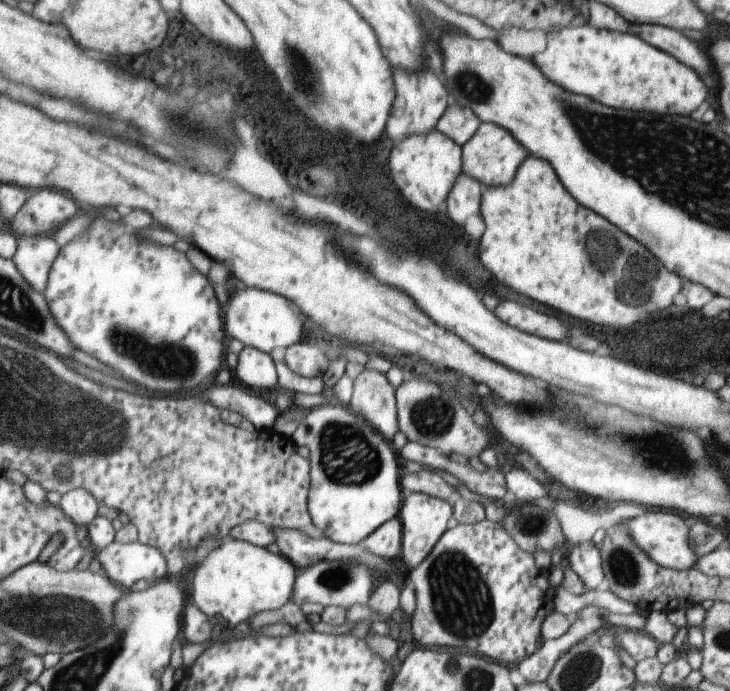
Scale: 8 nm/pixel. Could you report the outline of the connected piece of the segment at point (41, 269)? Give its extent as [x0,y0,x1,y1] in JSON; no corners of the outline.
[14,234,62,293]

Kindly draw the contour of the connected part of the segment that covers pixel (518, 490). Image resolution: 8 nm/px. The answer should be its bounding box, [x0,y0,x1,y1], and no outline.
[505,464,548,502]

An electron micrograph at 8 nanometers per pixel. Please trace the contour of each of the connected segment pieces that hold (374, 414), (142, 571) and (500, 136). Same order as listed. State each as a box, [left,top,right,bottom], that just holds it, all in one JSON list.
[[349,368,399,440],[94,541,169,590],[461,123,528,186]]

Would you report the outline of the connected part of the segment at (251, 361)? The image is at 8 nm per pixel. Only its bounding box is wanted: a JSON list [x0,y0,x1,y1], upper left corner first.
[238,347,280,393]

